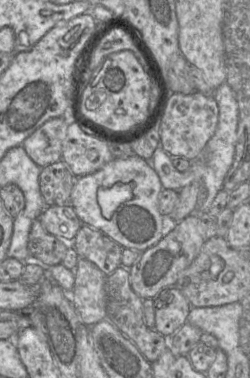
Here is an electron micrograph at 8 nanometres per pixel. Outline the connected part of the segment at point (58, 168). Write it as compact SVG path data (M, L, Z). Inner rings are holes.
M62 160L41 168L39 185L45 205L70 204L70 196L76 179Z

